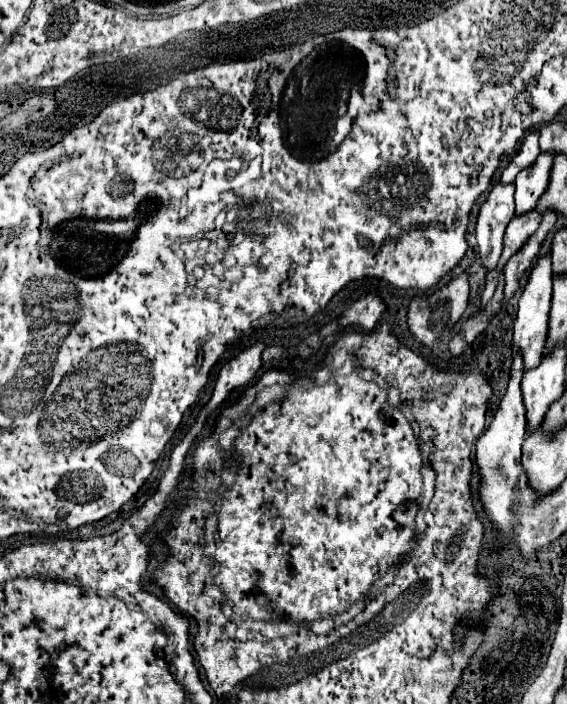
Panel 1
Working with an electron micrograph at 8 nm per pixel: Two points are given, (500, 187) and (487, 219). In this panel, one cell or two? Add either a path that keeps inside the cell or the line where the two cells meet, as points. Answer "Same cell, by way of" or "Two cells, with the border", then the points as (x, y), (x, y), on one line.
Same cell, by way of (487, 218)

